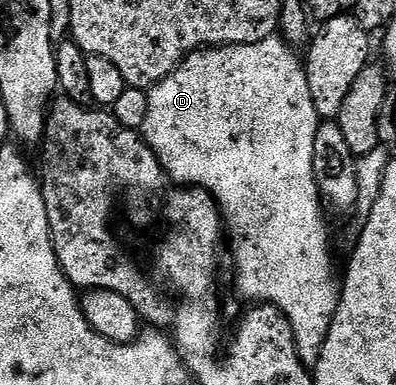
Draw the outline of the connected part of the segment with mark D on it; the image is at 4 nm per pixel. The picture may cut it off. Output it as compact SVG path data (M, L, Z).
M276 35L274 37L266 37L261 39L261 43L253 43L252 45L221 45L218 47L212 47L210 49L199 49L195 53L190 53L184 61L177 66L172 73L161 82L160 85L155 85L147 93L147 110L145 111L145 123L141 130L141 136L144 141L147 142L147 146L153 151L153 155L157 157L161 163L161 167L171 178L174 184L180 187L194 187L196 189L206 189L211 194L216 205L219 207L219 216L221 218L222 228L225 230L225 241L231 244L231 257L235 260L235 285L239 288L239 293L245 300L251 301L247 303L266 303L268 305L274 305L284 315L285 319L289 319L289 323L293 327L293 339L295 340L295 350L299 352L299 357L302 359L303 364L311 367L314 366L315 360L321 355L321 347L325 343L325 339L329 335L329 327L333 323L333 315L337 311L339 306L339 293L337 292L337 277L335 281L335 261L331 258L331 233L327 230L327 221L323 218L325 214L325 205L319 195L319 188L315 182L315 176L313 175L313 139L315 138L315 126L317 124L317 118L315 115L315 108L313 107L313 99L309 95L309 87L307 86L307 70L304 62L301 60L300 54L296 50L292 49L282 36Z

